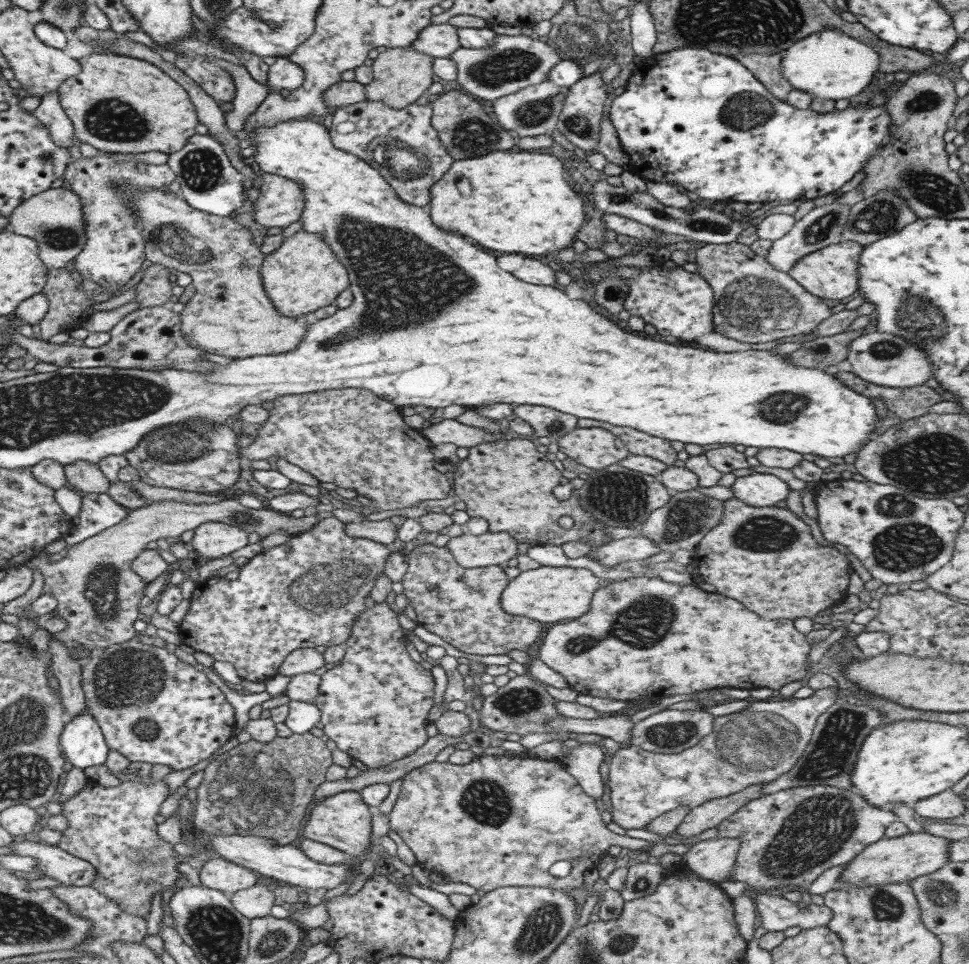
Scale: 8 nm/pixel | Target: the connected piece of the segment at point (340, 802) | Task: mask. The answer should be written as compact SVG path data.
M346 791L316 801L309 812L301 834L322 844L336 848L362 861L370 852L370 834L372 834L371 815L374 809L361 798L359 791Z

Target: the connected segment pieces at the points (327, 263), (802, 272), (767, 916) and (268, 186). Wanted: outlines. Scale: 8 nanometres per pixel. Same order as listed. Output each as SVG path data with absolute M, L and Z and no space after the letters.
M298 231L286 237L274 252L266 255L260 272L264 291L274 307L286 317L308 315L335 302L338 294L350 286L348 272L332 247L318 233Z
M856 241L839 242L802 257L787 274L808 292L823 298L840 300L858 290L860 252L864 245Z
M760 894L753 899L762 918L762 927L772 932L796 926L802 929L824 927L833 917L832 910L826 905L806 904L802 900L792 902L781 894Z
M262 174L262 179L264 183L258 196L252 197L246 208L251 209L252 218L264 226L264 229L274 226L286 227L292 222L298 222L305 210L304 190L300 187L300 183L276 174Z

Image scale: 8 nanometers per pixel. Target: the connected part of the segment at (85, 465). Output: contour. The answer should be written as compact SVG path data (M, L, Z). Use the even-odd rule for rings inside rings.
M79 460L76 463L67 464L64 472L67 486L82 494L106 493L111 485L104 471L97 464L88 463L88 461Z

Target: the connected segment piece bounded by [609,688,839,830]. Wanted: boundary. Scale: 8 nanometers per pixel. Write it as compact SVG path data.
M838 689L818 690L813 696L794 698L791 701L787 698L783 701L754 700L752 704L748 704L748 708L740 712L716 717L712 734L704 736L697 746L678 754L656 754L638 746L618 750L609 768L612 821L625 830L644 828L648 822L674 808L688 805L688 809L691 809L708 800L740 792L750 785L776 780L802 757L810 743L817 718L836 702Z

